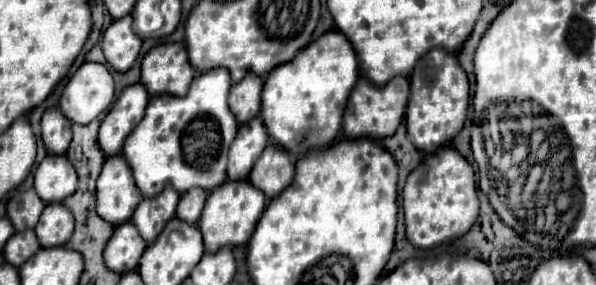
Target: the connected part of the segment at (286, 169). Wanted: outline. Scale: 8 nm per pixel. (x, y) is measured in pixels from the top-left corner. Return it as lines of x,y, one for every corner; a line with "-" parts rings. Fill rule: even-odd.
269,144
259,162
255,162
249,174
249,182
253,186
259,186
259,190
263,190
263,194
267,194
267,198
271,200
275,198
275,194
281,194
291,184
293,174
293,158
275,144

